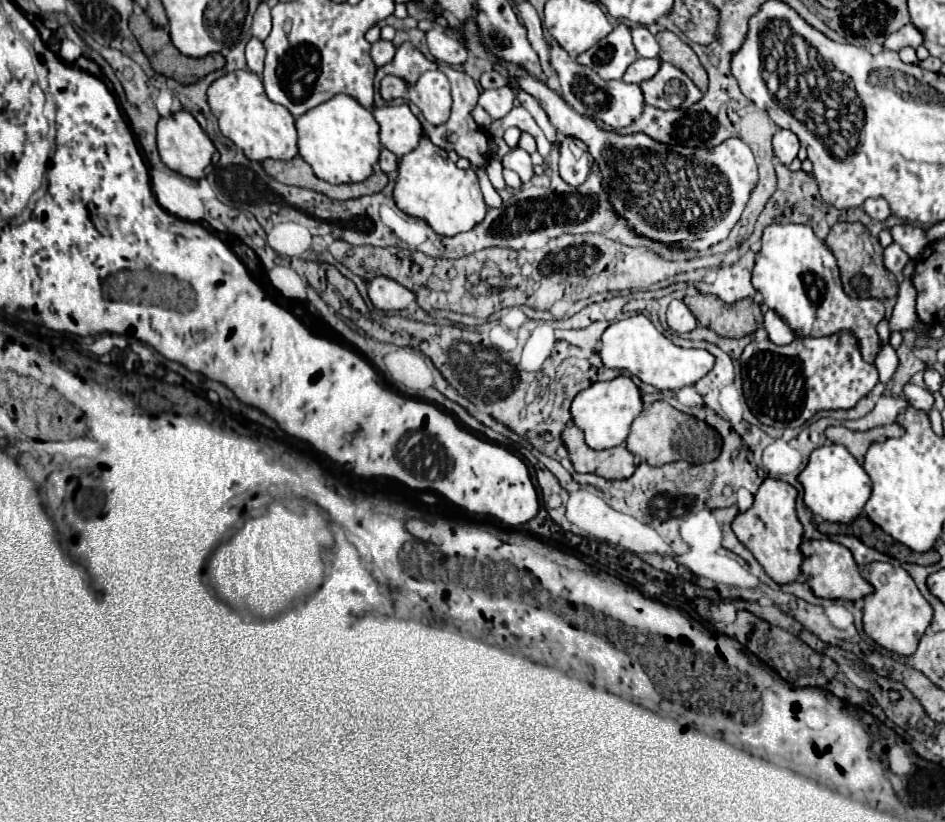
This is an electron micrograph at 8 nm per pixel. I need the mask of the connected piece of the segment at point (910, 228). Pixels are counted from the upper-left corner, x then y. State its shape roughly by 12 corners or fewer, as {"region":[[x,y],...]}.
{"region":[[894,225],[890,229],[912,259],[918,259],[928,247],[922,227]]}

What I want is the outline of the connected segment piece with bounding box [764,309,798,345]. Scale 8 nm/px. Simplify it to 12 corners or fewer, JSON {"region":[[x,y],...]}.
{"region":[[764,313],[770,341],[788,345],[798,337],[792,327],[776,315]]}

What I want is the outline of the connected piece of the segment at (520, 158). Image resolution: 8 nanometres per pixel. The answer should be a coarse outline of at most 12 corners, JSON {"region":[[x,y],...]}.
{"region":[[522,147],[512,149],[502,157],[506,169],[516,171],[522,183],[532,175],[530,153]]}

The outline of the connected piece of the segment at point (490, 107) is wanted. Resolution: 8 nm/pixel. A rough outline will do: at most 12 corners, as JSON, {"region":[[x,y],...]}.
{"region":[[510,87],[484,89],[478,105],[502,119],[514,103]]}

